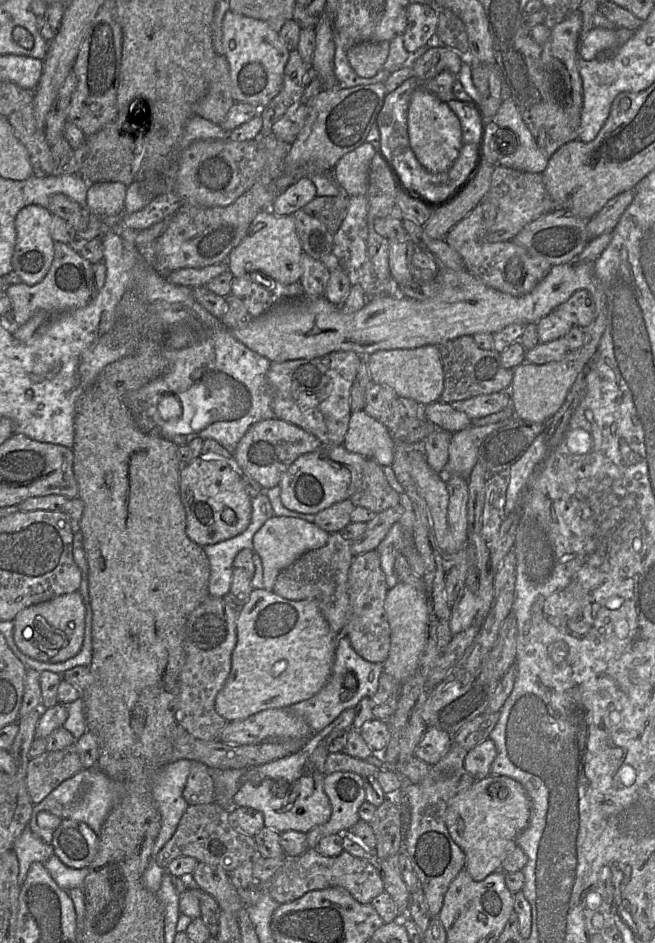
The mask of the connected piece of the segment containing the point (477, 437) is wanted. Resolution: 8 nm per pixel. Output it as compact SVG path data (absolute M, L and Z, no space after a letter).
M505 419L493 424L487 424L483 426L471 425L467 427L466 429L463 429L457 433L454 433L452 435L451 443L449 446L449 461L444 473L445 479L449 475L456 475L468 480L473 467L478 461L478 451L481 444L495 430L507 424L505 423L507 421L508 419Z

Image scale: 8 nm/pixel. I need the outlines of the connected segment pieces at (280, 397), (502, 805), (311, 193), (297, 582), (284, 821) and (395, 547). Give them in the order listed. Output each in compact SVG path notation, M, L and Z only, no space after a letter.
M339 351L314 359L299 359L283 363L272 362L267 380L272 391L275 418L299 426L314 435L322 445L343 445L352 414L351 388L362 363L361 356L352 351Z
M490 774L476 780L449 802L445 823L453 841L465 854L465 870L474 881L501 870L502 863L517 845L517 839L530 822L529 796L521 783Z
M302 176L275 198L270 210L277 216L292 215L316 196L315 184L308 176Z
M338 532L329 533L324 546L304 553L279 573L273 591L288 600L314 602L327 621L334 639L338 642L345 635L350 613L348 571L353 557L351 541L344 539Z
M354 708L343 711L325 729L314 733L296 753L259 766L252 767L245 776L245 782L234 796L236 807L248 807L260 811L264 825L276 832L294 830L308 833L312 828L328 822L331 805L324 792L323 781L326 759L332 752L328 747L340 733L352 729Z
M395 523L376 549L380 556L381 569L385 575L388 590L398 583L394 568L398 554L404 554L405 532L402 525Z

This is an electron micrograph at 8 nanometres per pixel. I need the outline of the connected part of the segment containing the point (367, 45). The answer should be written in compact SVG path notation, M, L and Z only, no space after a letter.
M362 42L346 50L353 70L363 77L375 76L384 66L389 54L389 42Z

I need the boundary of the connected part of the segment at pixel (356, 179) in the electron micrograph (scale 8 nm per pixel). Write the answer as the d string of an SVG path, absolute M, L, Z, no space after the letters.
M368 142L343 155L333 168L333 179L351 196L366 195L370 164L377 153Z

